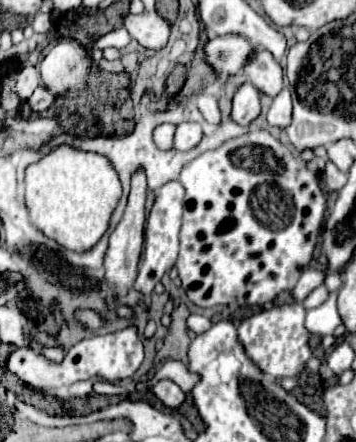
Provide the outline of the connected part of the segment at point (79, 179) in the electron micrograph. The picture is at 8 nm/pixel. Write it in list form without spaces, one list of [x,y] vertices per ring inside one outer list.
[[[60,146],[26,170],[26,204],[28,204],[32,224],[44,236],[54,238],[60,246],[64,246],[72,252],[78,252],[78,254],[92,250],[96,246],[96,242],[104,236],[104,232],[108,230],[112,212],[118,206],[120,196],[122,196],[120,180],[114,172],[112,164],[108,162],[108,158],[100,156],[100,154],[78,152],[70,146]]]

